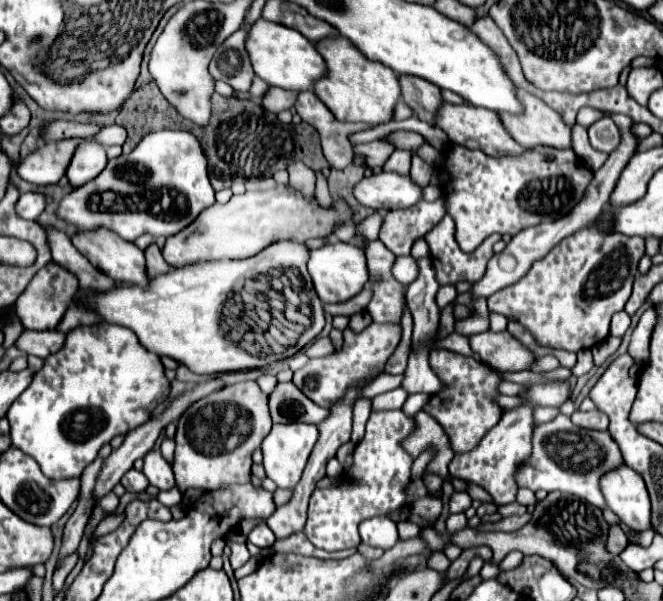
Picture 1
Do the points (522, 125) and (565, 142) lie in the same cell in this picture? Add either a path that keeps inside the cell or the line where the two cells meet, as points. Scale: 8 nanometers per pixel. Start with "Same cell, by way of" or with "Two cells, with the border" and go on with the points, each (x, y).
Same cell, by way of (543, 135)

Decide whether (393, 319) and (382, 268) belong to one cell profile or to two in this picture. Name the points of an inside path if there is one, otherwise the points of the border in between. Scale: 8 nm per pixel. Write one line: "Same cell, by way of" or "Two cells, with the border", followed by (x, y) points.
Same cell, by way of (396, 304)

